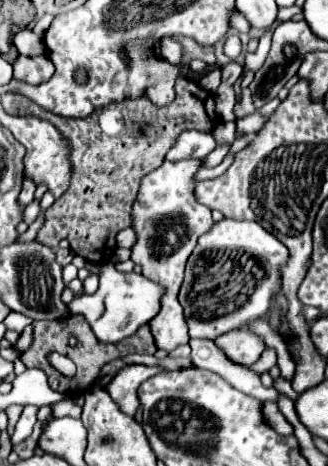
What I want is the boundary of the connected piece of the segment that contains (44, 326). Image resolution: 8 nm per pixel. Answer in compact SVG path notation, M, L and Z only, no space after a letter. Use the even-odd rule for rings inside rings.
M75 316L75 318L69 318L67 322L49 322L49 320L41 320L41 322L33 322L33 342L29 346L29 350L25 350L21 354L21 362L27 366L27 368L39 368L47 374L49 378L49 386L57 392L63 392L63 394L71 394L71 392L77 392L77 390L87 390L89 386L93 386L93 382L97 380L99 376L99 370L111 362L111 360L117 360L121 356L127 356L127 354L155 354L155 340L151 336L151 330L149 326L141 326L131 338L125 338L123 342L117 342L117 344L103 344L95 338L93 330L87 326L87 320L83 316ZM49 352L59 352L67 358L71 358L75 364L77 364L77 376L73 380L65 378L63 374L59 374L57 370L51 368L51 364L47 362L47 354Z

